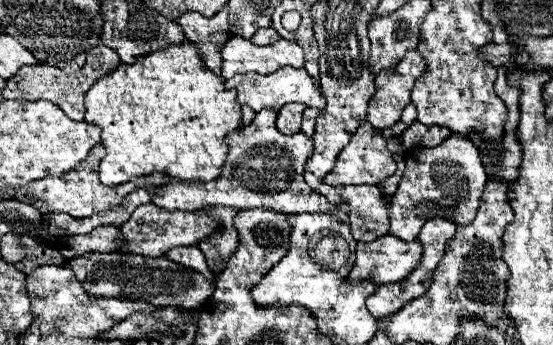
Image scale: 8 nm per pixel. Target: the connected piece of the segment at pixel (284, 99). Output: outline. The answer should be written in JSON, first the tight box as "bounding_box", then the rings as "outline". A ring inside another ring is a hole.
{"bounding_box":[225,67,325,111],"outline":[[[283,67],[283,69],[279,69],[277,73],[271,73],[271,75],[259,75],[259,73],[235,75],[225,85],[237,89],[237,101],[239,101],[239,105],[249,105],[253,111],[261,111],[263,107],[281,109],[287,103],[303,103],[307,107],[317,107],[317,109],[325,107],[325,99],[319,93],[319,87],[313,83],[311,75],[305,69]]]}

